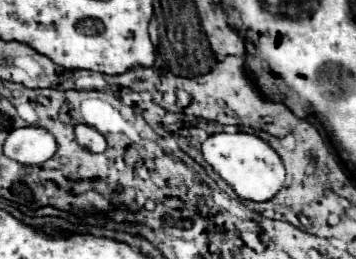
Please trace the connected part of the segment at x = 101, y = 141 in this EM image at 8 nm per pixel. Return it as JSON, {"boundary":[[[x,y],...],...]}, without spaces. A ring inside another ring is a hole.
{"boundary":[[[76,125],[74,129],[74,135],[76,135],[76,143],[84,149],[88,149],[90,153],[104,153],[106,149],[106,139],[92,127],[88,125]]]}

